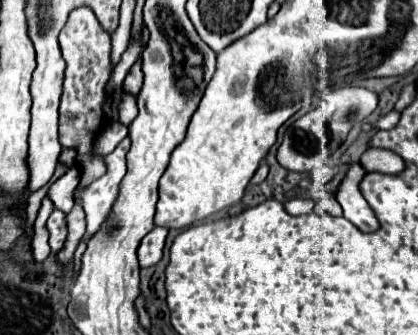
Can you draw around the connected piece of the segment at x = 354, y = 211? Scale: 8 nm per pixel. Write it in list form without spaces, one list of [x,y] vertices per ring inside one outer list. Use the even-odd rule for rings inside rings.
[[[351,162],[349,164],[347,176],[337,188],[337,202],[343,208],[343,216],[355,224],[361,232],[375,232],[379,228],[379,222],[375,218],[375,212],[363,198],[359,190],[359,182],[366,174],[365,168],[361,164]]]

